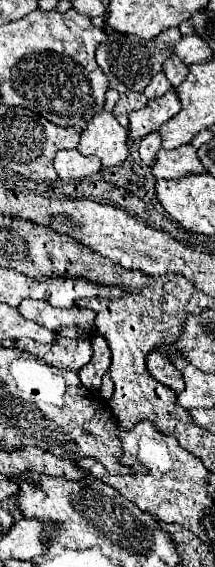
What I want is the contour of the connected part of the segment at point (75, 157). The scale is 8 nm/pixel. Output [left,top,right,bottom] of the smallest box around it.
[53,149,101,179]

